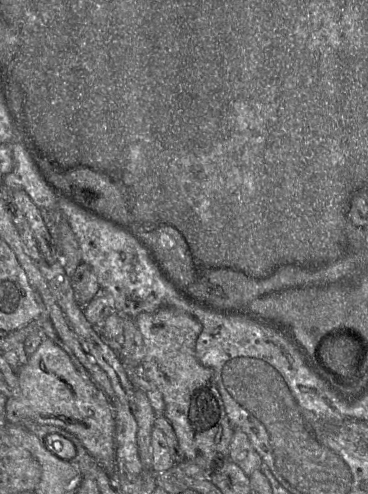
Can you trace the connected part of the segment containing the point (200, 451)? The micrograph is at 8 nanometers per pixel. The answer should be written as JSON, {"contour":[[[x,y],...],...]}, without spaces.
{"contour":[[[164,307],[152,313],[141,312],[135,318],[135,323],[145,347],[141,373],[163,396],[164,415],[170,421],[178,440],[178,462],[190,461],[204,470],[213,471],[222,460],[229,458],[234,429],[227,417],[212,370],[203,366],[196,357],[195,345],[202,331],[201,323],[192,315],[173,307]]]}

